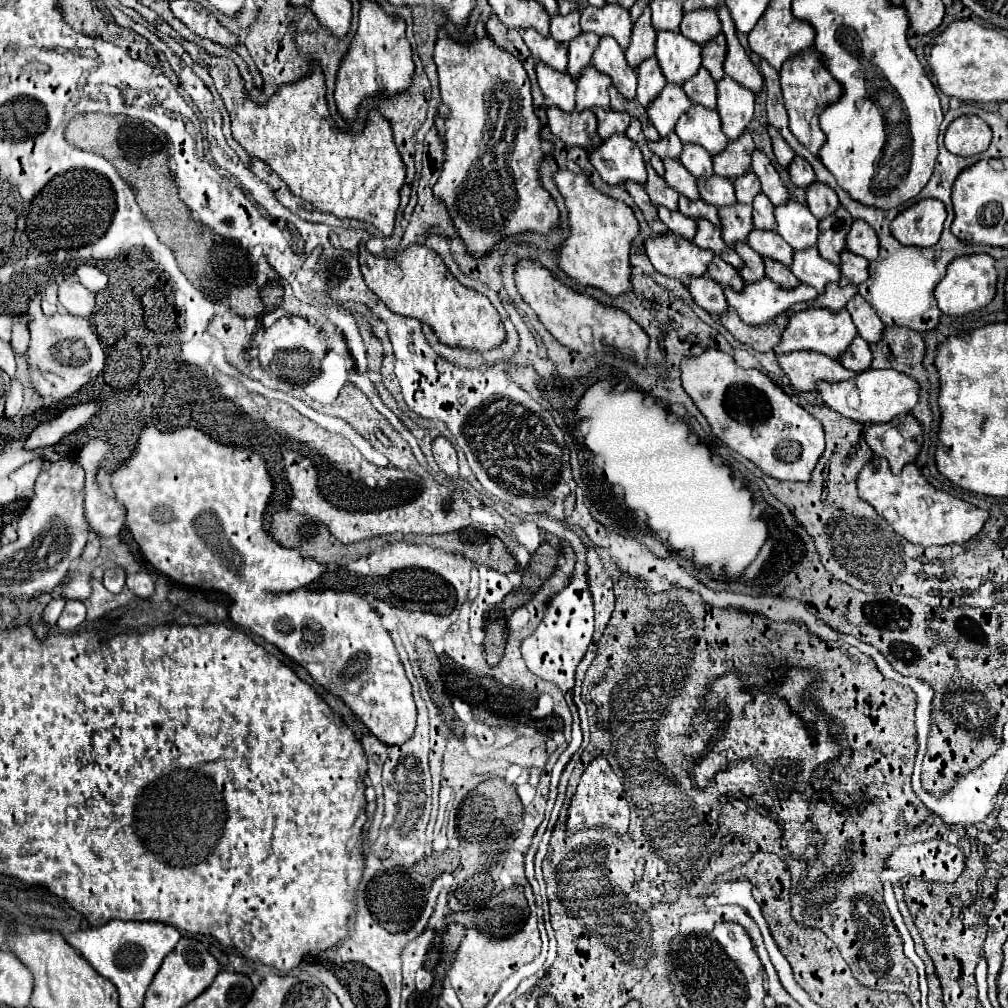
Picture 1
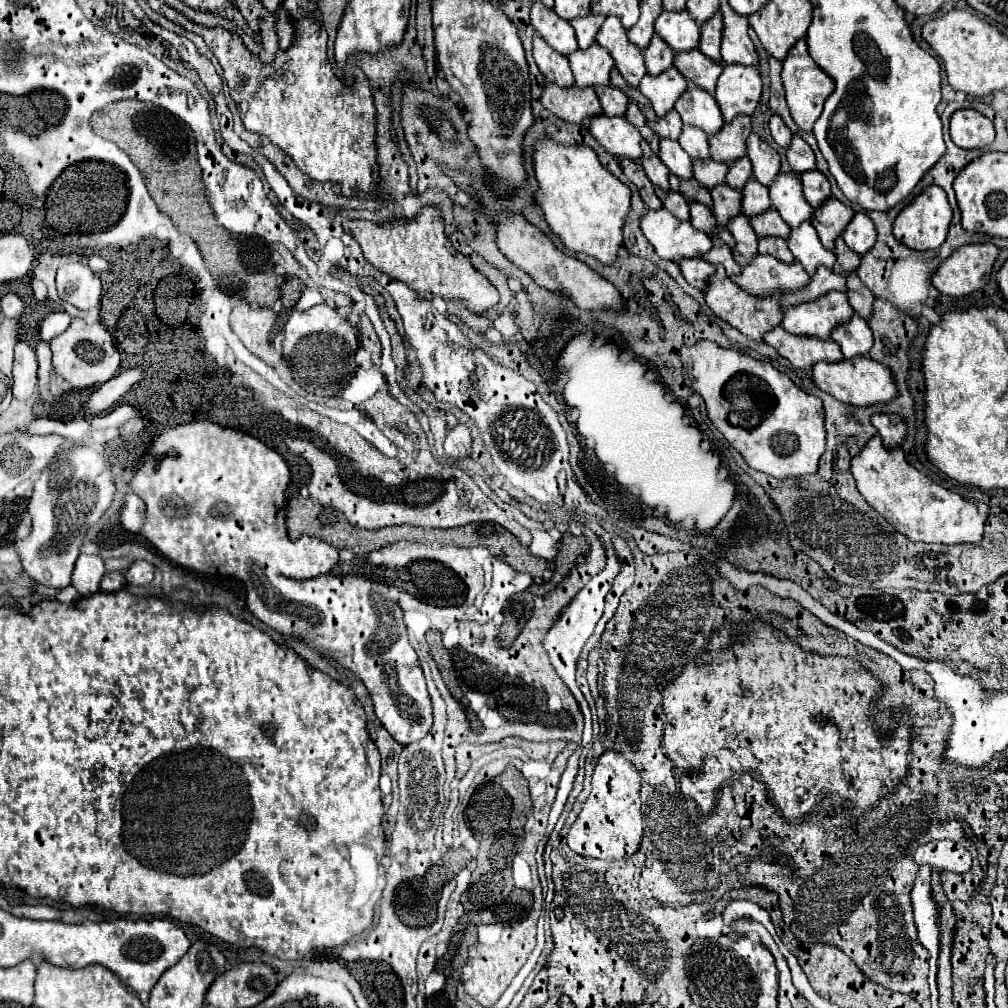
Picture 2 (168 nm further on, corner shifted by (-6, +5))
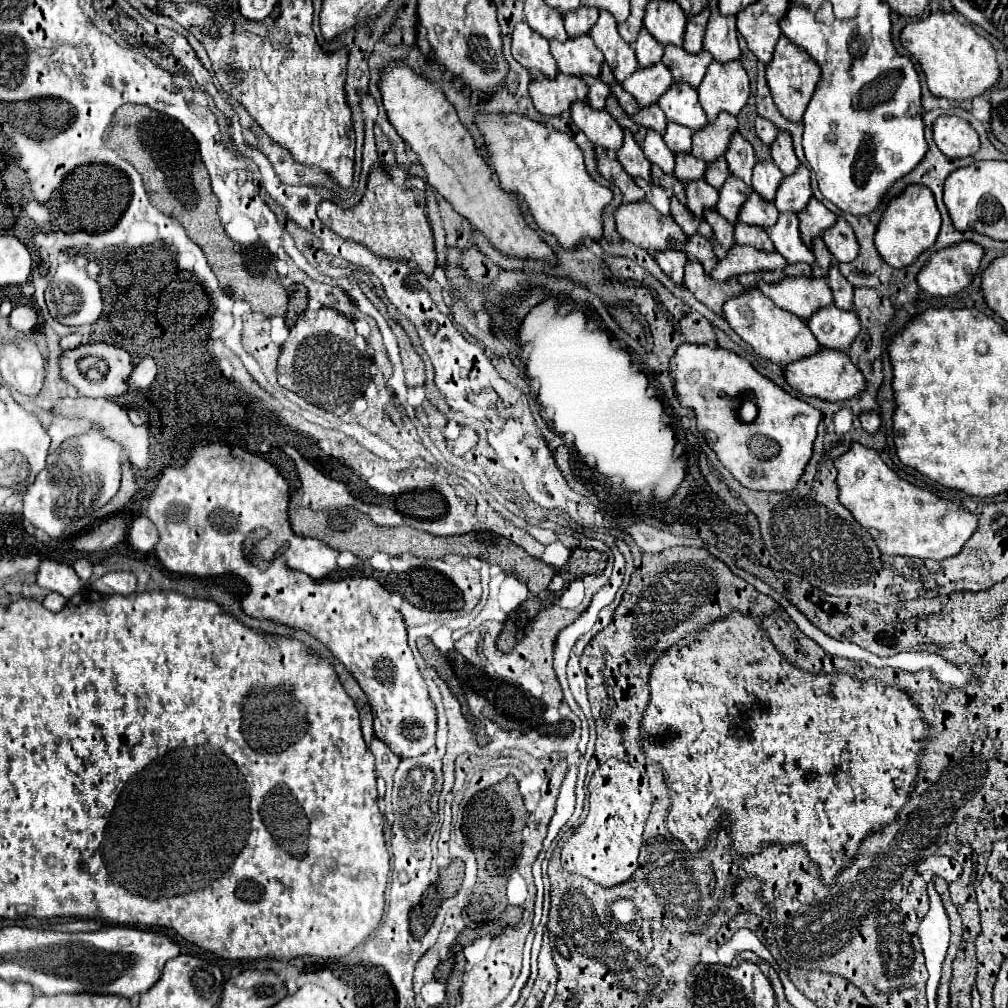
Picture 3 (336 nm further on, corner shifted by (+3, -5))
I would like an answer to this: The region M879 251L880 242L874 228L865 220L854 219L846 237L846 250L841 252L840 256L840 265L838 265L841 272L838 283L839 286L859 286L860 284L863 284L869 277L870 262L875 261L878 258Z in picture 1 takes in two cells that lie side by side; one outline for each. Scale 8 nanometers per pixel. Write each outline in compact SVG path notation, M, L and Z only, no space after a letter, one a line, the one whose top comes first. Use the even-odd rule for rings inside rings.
M854 219L846 237L846 249L869 263L875 261L879 256L880 242L874 228L865 220Z
M849 249L841 252L840 265L838 265L841 272L839 286L863 284L869 277L869 266L869 261L861 256L853 255Z

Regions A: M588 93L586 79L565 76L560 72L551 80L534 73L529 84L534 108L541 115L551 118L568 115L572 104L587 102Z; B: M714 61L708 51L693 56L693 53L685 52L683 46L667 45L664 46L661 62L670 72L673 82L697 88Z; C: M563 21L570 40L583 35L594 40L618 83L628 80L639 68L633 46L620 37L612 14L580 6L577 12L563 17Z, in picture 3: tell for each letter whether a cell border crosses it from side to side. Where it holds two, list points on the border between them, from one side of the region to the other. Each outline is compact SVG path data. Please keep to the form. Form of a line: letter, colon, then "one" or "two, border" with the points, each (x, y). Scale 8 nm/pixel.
A: one
B: one
C: two, border (599, 10), (597, 19), (588, 31), (589, 34)

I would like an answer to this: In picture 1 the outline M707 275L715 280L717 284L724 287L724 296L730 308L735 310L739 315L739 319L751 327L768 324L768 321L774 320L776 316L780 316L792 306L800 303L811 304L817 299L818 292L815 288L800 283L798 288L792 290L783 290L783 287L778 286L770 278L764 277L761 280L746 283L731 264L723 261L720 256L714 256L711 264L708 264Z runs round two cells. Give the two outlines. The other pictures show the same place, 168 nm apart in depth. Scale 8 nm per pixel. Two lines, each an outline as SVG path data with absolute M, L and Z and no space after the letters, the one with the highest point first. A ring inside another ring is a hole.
M714 256L711 264L708 264L707 275L715 280L722 287L730 287L737 292L743 291L746 286L739 271L735 270L731 264L723 261L720 256Z
M770 278L746 283L743 291L737 292L724 287L724 296L730 308L735 310L739 319L751 327L768 324L792 306L800 303L811 304L817 299L815 288L800 283L798 288L783 290Z

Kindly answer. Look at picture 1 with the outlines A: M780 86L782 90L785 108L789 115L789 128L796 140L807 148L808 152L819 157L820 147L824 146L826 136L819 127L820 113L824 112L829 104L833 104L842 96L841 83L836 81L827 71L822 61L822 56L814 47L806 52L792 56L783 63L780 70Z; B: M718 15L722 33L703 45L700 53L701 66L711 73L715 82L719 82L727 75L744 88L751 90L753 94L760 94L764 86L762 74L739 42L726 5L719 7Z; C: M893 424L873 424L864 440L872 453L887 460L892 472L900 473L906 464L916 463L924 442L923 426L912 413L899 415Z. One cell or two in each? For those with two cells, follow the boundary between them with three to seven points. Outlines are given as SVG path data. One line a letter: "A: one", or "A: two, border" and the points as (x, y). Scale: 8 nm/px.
A: one
B: two, border (722, 33), (726, 43), (726, 56), (722, 65), (724, 74)
C: one

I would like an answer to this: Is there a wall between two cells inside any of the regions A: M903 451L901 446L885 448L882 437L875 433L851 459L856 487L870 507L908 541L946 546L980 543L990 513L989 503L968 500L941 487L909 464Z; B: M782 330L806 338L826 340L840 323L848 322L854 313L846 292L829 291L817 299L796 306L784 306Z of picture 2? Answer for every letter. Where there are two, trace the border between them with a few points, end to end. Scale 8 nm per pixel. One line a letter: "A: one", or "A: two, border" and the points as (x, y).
A: one
B: one

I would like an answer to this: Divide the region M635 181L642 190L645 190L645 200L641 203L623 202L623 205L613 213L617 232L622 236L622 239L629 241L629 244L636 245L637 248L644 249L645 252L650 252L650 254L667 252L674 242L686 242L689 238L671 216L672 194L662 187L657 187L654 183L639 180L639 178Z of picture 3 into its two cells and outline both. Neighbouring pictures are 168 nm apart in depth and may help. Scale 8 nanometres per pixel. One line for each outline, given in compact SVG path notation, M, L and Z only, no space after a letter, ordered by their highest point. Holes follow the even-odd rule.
M639 178L635 181L642 190L645 190L645 200L648 201L648 204L652 205L653 209L656 209L656 212L662 213L662 215L666 217L670 217L672 194L662 189L662 187L657 187L654 183L639 180Z
M646 200L641 203L623 202L613 214L622 239L650 254L667 252L672 243L684 243L689 239L672 216L656 212Z

